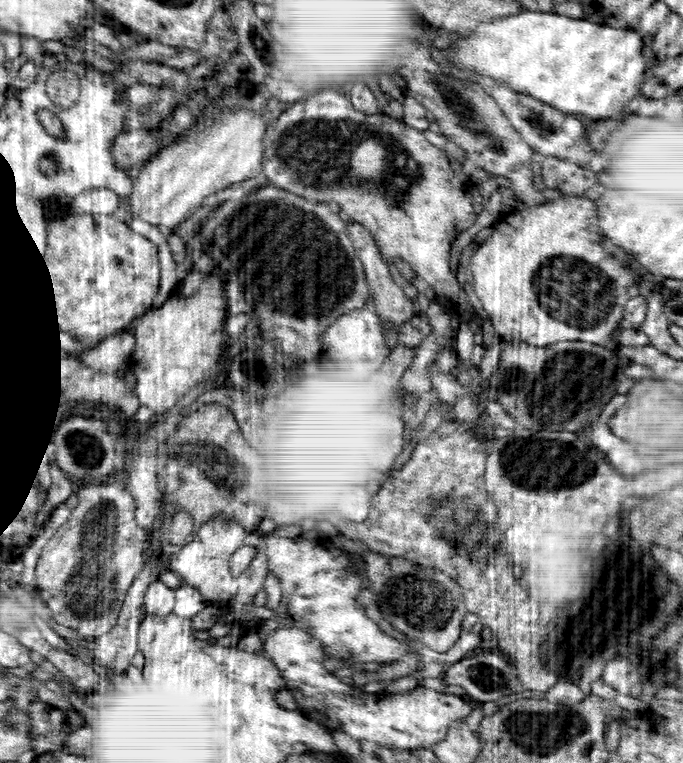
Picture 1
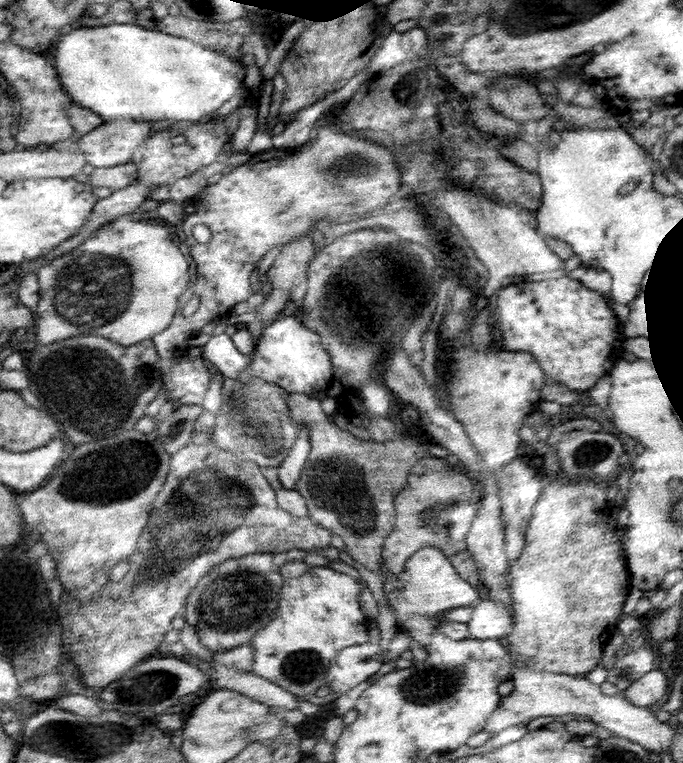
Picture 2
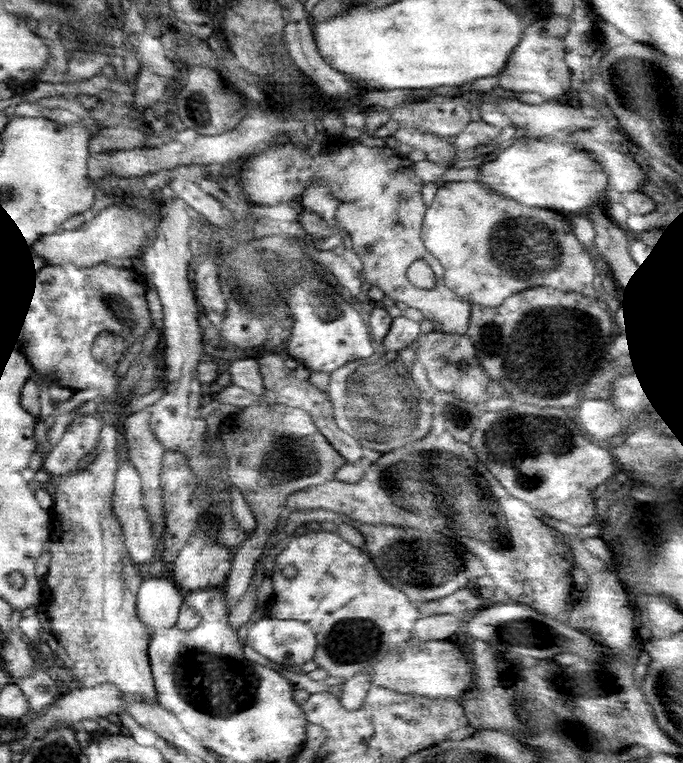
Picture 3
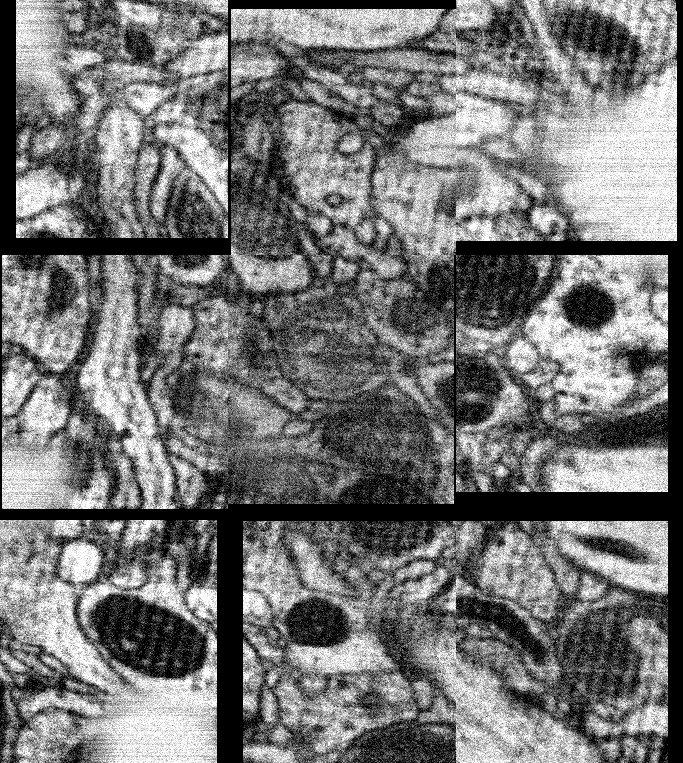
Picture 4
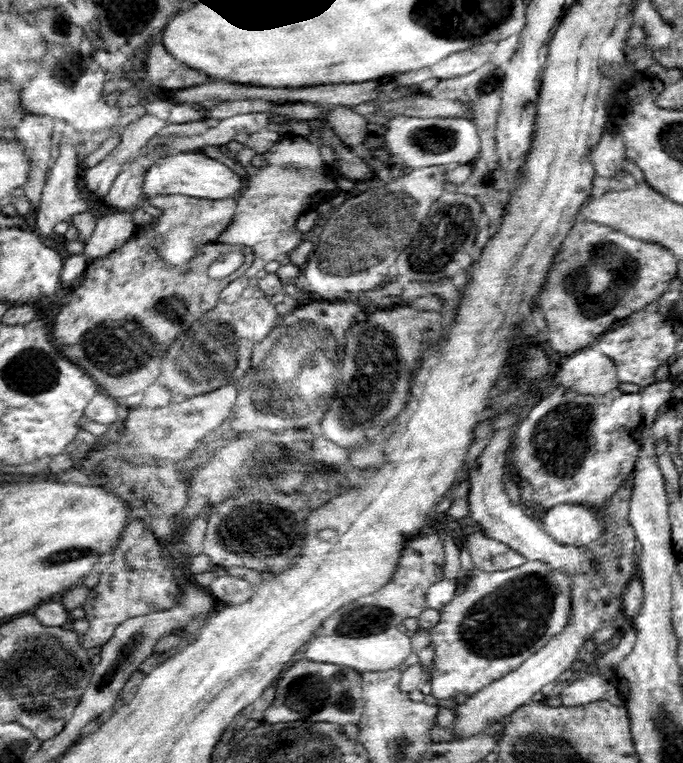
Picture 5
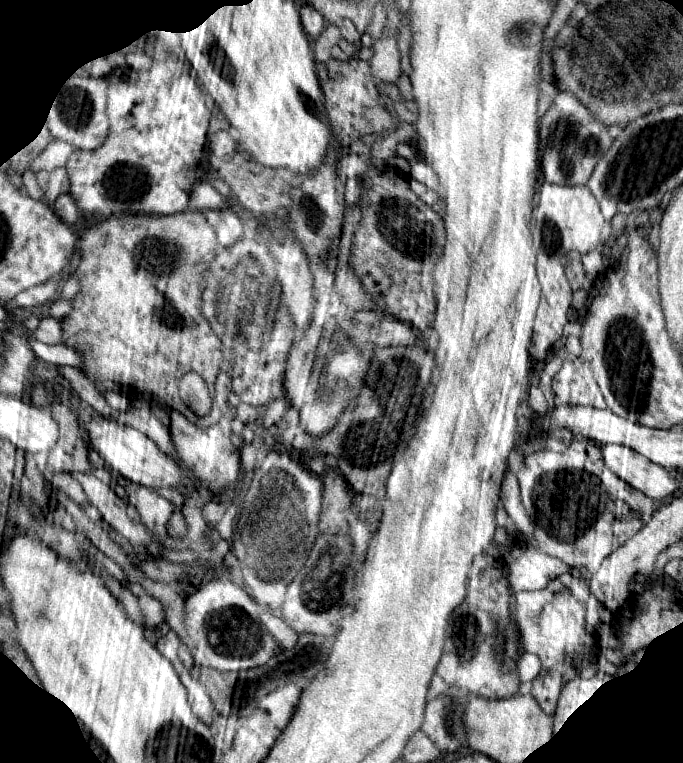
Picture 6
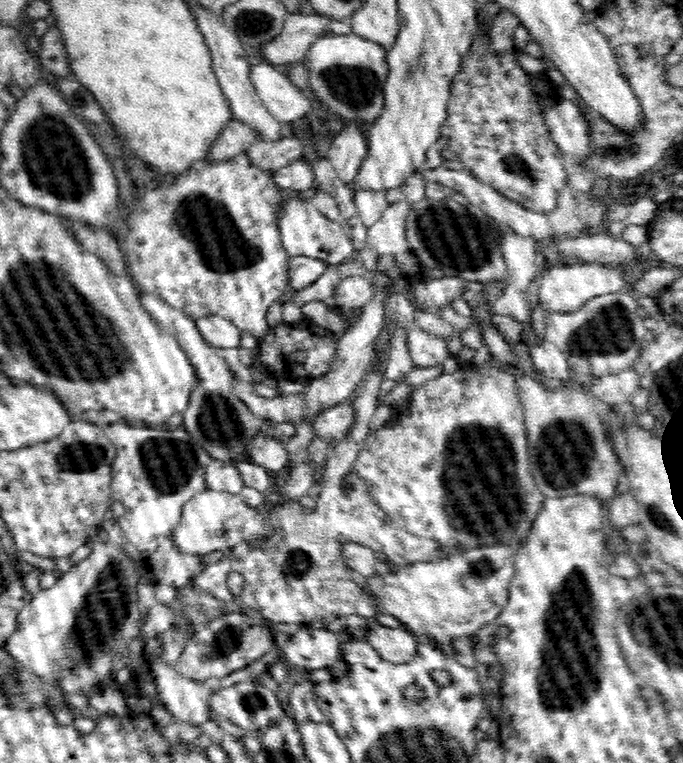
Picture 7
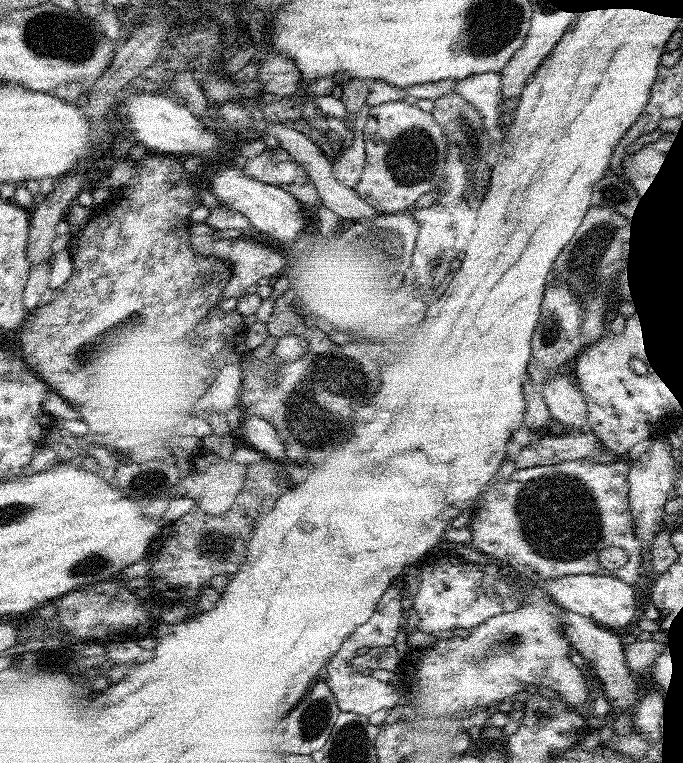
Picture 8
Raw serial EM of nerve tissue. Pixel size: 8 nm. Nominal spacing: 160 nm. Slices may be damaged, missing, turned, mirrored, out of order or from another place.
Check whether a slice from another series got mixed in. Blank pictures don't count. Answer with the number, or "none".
7

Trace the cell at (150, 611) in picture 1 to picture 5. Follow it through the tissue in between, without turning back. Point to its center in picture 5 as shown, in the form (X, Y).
(569, 525)

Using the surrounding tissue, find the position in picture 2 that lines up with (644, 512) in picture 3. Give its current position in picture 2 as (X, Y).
(3, 568)

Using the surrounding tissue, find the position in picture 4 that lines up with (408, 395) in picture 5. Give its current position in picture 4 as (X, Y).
(223, 377)

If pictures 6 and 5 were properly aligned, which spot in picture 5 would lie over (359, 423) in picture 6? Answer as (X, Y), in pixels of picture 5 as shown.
(351, 352)

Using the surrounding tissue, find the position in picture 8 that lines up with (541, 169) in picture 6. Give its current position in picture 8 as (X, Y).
(301, 693)

